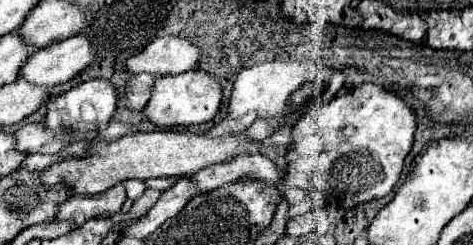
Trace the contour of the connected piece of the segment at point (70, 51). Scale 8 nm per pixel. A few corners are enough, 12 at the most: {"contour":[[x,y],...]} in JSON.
{"contour":[[75,35],[35,51],[19,77],[51,87],[93,61],[89,39]]}

